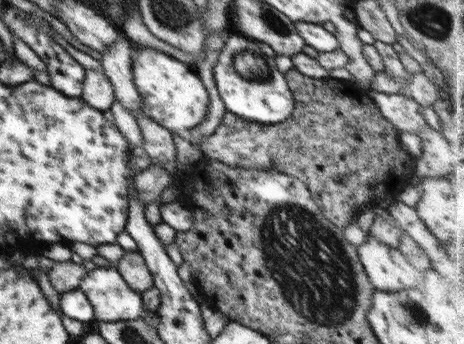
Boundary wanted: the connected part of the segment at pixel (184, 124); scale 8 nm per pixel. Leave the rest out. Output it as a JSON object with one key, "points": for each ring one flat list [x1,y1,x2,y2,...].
{"points":[[154,48,136,50,132,62,134,85,141,95,145,114,172,134,187,135,208,114,210,98,194,67]]}

